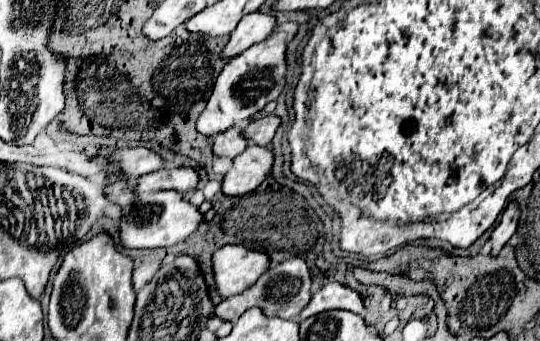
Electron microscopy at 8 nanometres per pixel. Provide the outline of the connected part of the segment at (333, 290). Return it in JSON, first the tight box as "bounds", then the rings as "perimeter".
{"bounds":[297,282,369,322],"perimeter":[[[329,282],[317,294],[313,294],[309,306],[305,306],[305,310],[303,310],[303,314],[299,314],[297,322],[303,322],[305,318],[309,318],[313,314],[331,310],[331,308],[345,308],[345,310],[357,312],[361,316],[369,314],[369,310],[365,308],[365,300],[363,300],[363,296],[359,296],[359,292],[351,290],[349,286],[345,286],[341,282]]]}

